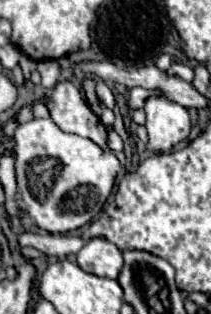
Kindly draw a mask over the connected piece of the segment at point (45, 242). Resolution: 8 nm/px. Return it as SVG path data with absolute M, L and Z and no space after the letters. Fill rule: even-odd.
M19 234L17 236L17 244L19 248L25 246L33 246L37 250L41 250L43 254L47 254L51 260L55 258L67 258L71 254L77 254L79 248L85 244L85 240L81 240L79 236L63 236L63 234Z

